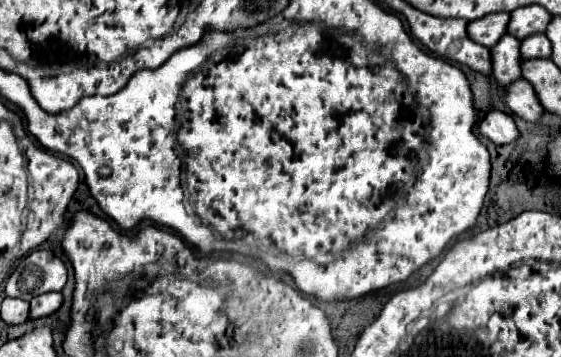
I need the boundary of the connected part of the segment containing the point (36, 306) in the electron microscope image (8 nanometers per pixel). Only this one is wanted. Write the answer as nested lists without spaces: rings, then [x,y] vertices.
[[[47,292],[47,294],[35,296],[31,300],[29,318],[35,320],[35,318],[41,318],[41,316],[49,316],[49,314],[53,314],[61,306],[61,302],[63,302],[61,292]]]

